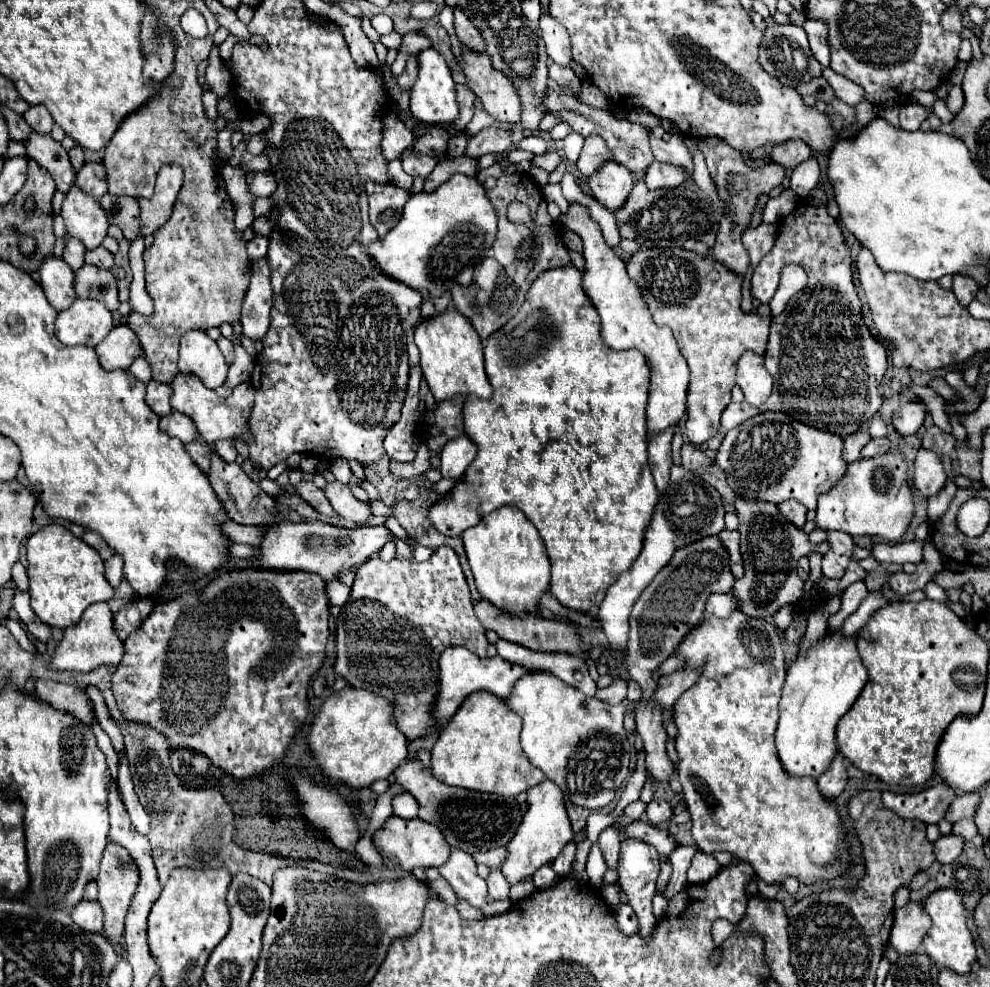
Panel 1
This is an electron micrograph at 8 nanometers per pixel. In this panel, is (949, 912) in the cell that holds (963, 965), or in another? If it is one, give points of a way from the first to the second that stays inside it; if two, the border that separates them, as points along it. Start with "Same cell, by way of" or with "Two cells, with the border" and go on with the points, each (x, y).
Same cell, by way of (959, 939)

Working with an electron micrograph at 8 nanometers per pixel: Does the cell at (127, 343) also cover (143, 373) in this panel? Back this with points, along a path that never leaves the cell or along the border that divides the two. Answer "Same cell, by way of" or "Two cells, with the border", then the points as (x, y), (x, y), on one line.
Two cells, with the border (129, 370), (130, 365), (132, 365), (132, 363), (137, 358), (139, 358), (141, 354), (143, 354)

